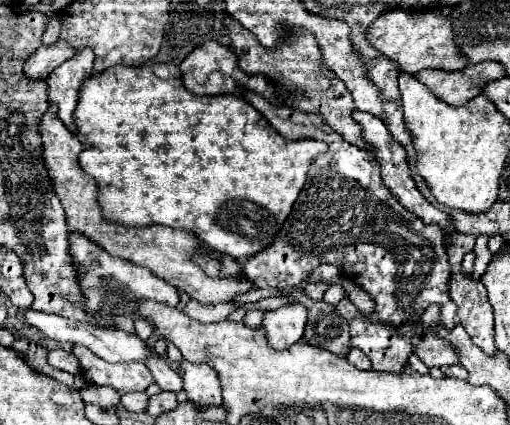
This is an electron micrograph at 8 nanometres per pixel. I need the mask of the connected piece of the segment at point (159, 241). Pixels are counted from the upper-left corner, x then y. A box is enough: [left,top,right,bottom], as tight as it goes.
[41,106,253,304]

